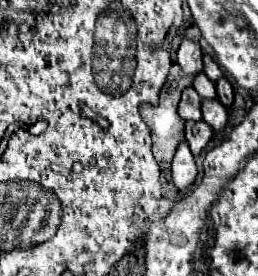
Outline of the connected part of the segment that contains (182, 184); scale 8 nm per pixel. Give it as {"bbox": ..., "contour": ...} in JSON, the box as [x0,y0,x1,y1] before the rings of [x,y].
{"bbox":[172,142,196,192],"contour":[[[182,142],[172,160],[172,182],[180,192],[184,192],[188,190],[188,186],[194,184],[194,180],[196,180],[196,162],[186,142]]]}

